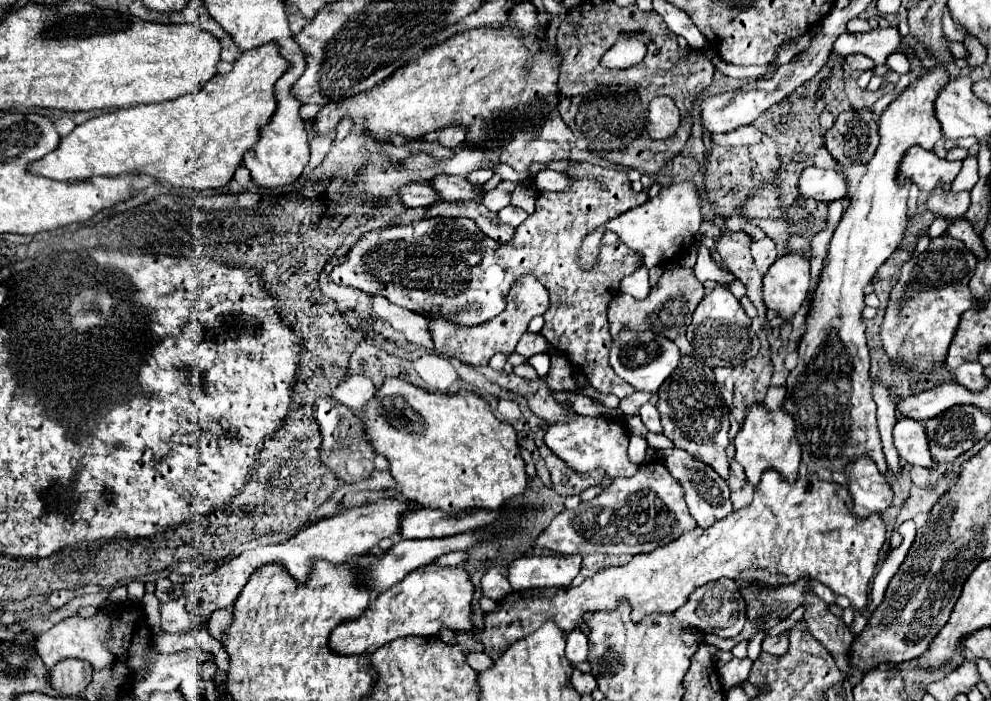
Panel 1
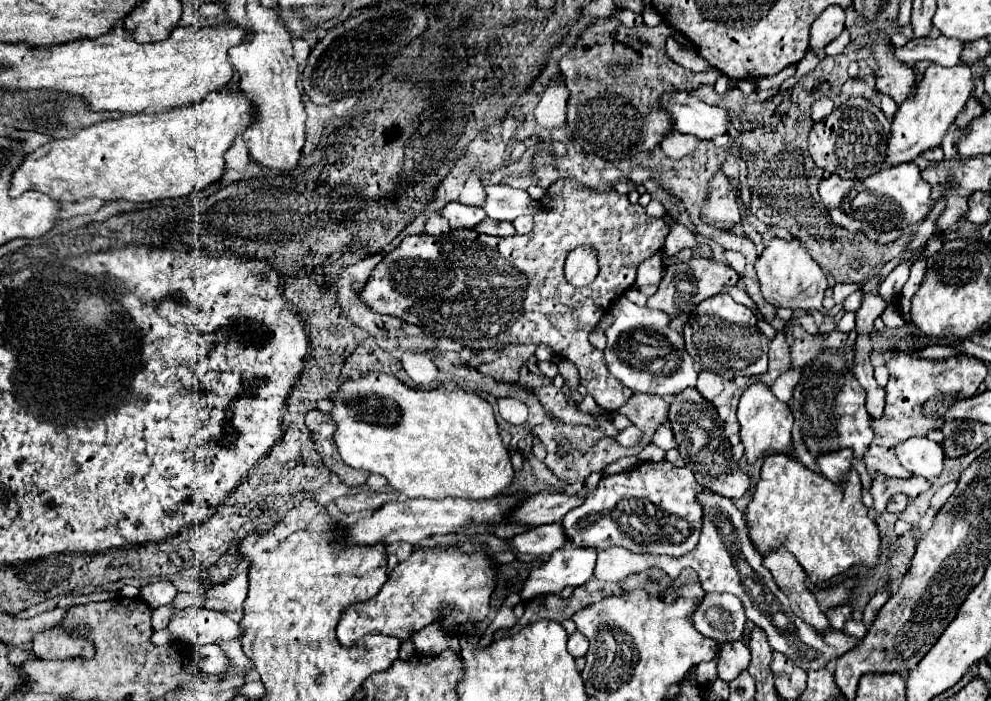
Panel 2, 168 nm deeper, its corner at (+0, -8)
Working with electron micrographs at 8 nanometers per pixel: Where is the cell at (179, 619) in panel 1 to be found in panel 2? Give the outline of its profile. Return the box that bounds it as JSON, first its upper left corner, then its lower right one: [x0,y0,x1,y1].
[167,609,243,645]

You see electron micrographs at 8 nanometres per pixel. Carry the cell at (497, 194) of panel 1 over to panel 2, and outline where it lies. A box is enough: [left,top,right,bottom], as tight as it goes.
[441,203,485,229]

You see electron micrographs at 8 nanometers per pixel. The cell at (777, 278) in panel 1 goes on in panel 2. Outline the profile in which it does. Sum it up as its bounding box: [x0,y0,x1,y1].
[755,239,827,309]

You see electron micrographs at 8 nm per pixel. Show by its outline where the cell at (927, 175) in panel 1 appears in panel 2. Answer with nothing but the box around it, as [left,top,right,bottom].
[819,163,933,235]

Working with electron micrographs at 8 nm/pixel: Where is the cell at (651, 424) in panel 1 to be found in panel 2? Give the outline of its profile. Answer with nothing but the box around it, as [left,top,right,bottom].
[653,424,677,451]

